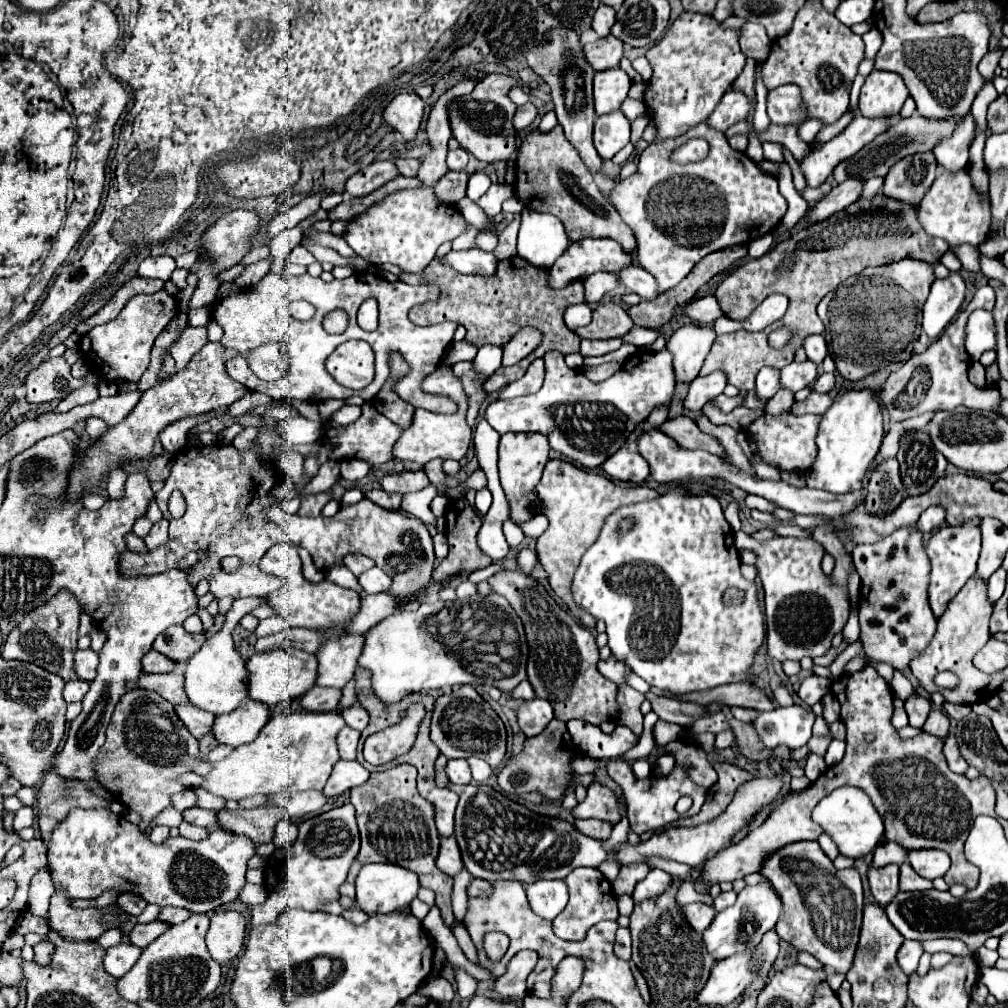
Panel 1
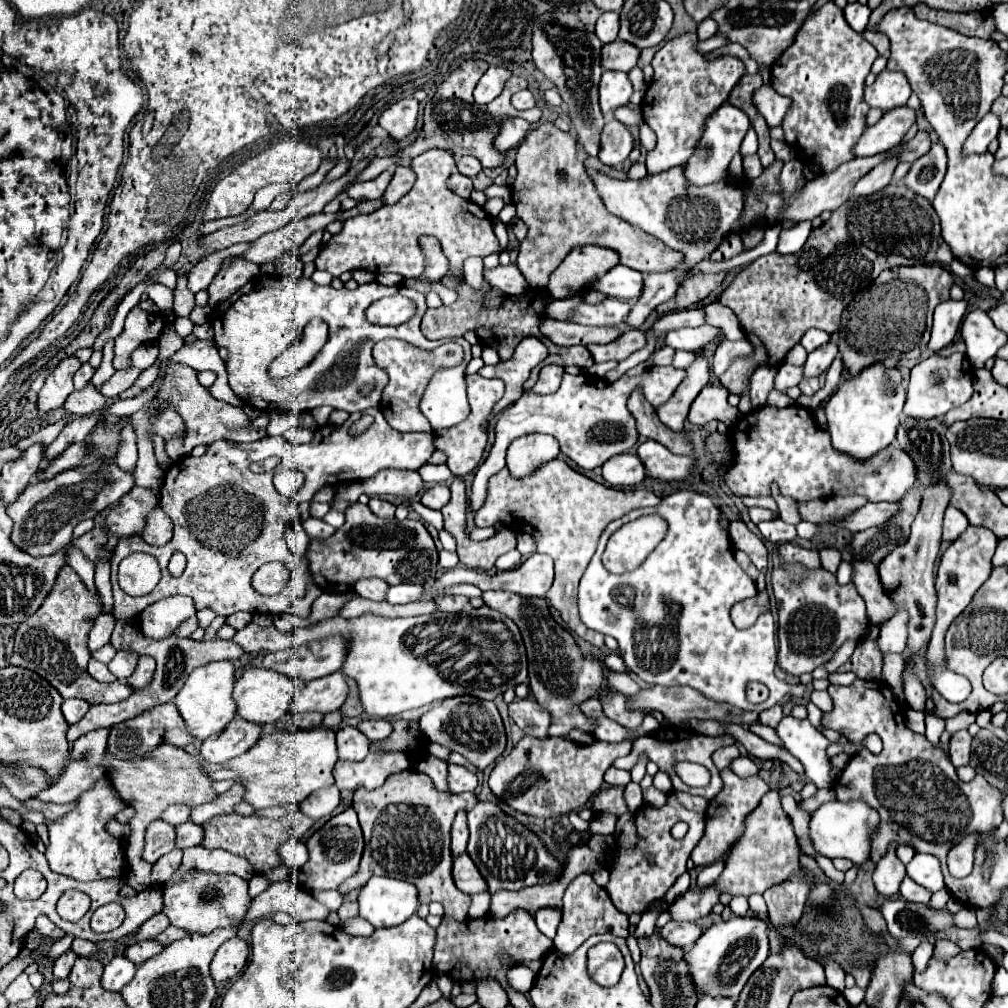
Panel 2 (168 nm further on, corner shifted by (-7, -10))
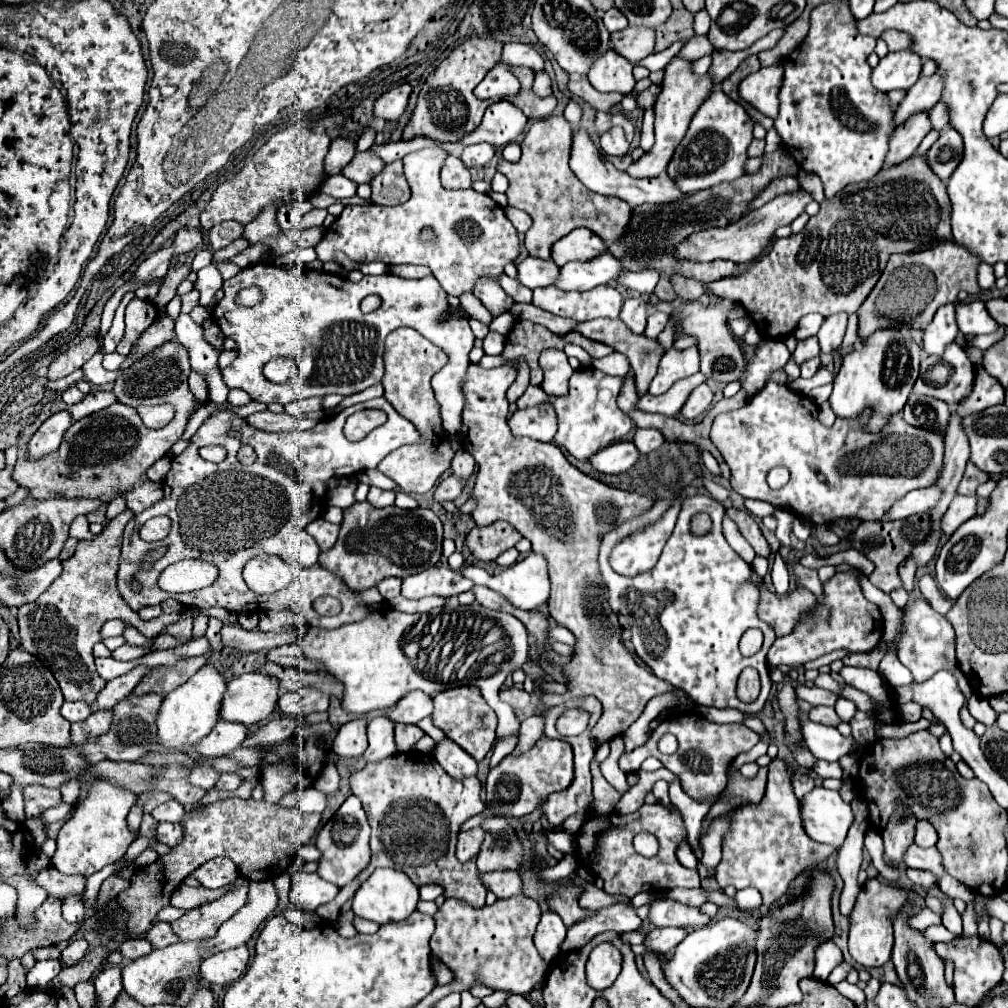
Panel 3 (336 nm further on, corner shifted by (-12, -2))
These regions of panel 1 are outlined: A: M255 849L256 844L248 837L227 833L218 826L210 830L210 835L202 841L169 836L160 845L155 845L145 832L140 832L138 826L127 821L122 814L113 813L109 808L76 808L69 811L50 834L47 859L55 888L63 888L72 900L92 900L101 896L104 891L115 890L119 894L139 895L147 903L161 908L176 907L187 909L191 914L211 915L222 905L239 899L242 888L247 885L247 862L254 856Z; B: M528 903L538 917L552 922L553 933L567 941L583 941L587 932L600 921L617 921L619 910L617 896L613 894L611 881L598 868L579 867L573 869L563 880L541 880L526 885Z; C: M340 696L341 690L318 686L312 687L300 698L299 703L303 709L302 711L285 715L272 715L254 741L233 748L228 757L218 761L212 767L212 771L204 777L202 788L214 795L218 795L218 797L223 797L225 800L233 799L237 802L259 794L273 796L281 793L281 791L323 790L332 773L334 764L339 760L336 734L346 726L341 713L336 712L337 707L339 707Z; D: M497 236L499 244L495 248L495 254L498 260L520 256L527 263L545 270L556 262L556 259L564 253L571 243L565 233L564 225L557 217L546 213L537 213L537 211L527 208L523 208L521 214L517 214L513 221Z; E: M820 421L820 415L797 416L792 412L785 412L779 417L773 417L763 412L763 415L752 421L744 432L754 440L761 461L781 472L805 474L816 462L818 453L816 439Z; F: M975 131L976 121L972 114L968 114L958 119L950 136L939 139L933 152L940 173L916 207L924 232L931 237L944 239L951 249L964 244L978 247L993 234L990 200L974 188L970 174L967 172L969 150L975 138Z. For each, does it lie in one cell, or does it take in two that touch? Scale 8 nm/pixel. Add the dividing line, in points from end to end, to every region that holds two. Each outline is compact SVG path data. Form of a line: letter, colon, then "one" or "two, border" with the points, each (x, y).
A: one
B: two, border (563, 879), (567, 887), (568, 897), (563, 909), (553, 921)
C: two, border (303, 710), (319, 712), (333, 710), (335, 712)
D: two, border (521, 214), (516, 236), (517, 255)
E: one
F: two, border (966, 168), (958, 169), (955, 172), (940, 169)

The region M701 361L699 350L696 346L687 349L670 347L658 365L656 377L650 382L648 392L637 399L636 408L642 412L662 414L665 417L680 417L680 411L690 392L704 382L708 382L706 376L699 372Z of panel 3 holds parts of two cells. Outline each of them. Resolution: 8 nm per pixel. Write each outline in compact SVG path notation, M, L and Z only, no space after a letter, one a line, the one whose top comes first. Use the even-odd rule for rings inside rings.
M696 346L687 349L670 347L658 365L656 377L650 382L648 394L658 396L666 393L676 382L699 373L701 361Z
M701 372L696 373L691 377L679 380L666 393L653 396L647 392L645 395L640 395L636 408L646 413L662 414L666 418L680 417L680 411L690 392L704 382L708 382L706 376Z

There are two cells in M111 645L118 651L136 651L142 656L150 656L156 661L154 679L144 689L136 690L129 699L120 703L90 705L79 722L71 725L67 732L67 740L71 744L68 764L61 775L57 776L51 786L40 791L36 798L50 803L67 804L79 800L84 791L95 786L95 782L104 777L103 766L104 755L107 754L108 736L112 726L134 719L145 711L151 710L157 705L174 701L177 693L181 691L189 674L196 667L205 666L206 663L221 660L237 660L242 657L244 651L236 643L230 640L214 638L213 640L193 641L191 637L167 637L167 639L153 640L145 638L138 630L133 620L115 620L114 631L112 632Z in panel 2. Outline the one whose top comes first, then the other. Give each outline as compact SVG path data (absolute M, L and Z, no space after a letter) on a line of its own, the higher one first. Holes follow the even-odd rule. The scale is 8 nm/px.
M115 620L114 631L112 632L111 645L118 651L136 651L142 656L150 656L156 661L156 671L154 679L144 689L136 690L129 699L120 701L120 703L112 704L97 704L90 705L85 714L79 722L71 725L67 732L67 740L72 744L77 738L86 735L89 731L99 730L99 728L110 727L134 719L138 715L142 715L145 711L151 710L157 705L174 701L177 693L181 691L185 681L189 678L189 674L196 669L196 667L205 666L206 663L221 660L237 660L242 657L244 651L239 648L236 643L230 640L222 640L214 638L213 640L193 641L191 637L167 637L167 639L153 640L145 638L138 630L133 620Z
M110 727L99 728L99 730L89 731L86 735L77 738L71 744L68 764L61 775L57 776L51 786L40 791L36 798L41 801L51 801L50 803L67 804L79 800L84 791L95 786L95 782L104 777L105 769L103 766L104 755L107 754L108 736L111 732Z

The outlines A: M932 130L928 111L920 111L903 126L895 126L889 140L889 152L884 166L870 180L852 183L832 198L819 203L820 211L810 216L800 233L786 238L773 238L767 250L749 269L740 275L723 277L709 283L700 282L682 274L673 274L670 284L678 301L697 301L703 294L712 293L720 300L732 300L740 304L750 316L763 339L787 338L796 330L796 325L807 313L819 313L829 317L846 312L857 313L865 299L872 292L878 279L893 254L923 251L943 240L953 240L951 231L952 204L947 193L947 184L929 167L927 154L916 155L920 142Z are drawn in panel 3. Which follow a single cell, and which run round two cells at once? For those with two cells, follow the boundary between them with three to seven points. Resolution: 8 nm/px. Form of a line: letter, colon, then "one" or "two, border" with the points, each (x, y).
A: two, border (914, 153), (911, 157), (901, 162), (883, 167)

